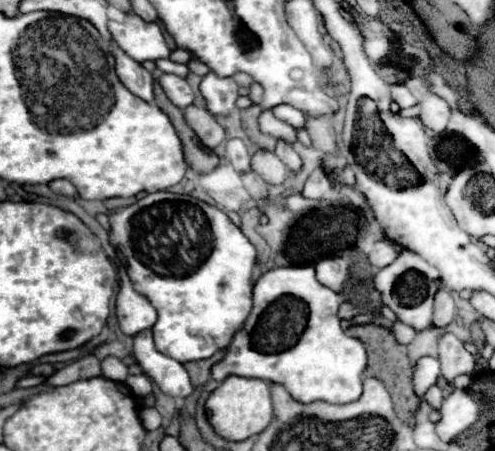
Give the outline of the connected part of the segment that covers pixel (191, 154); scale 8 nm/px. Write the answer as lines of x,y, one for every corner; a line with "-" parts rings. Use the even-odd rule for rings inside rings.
155,84
155,104
157,104
157,106
169,116
169,120
173,122
173,126
175,126
175,130
177,130
183,146
185,146
185,160
187,160
187,164
189,164
195,172
211,172
211,170
215,170
217,164
219,164
219,158
213,156
211,150
203,148
203,144
201,144
201,140
195,136
193,128
185,122
183,112
181,112
175,104
171,104
171,100
167,100
167,96
163,94
163,90
161,90
159,84

